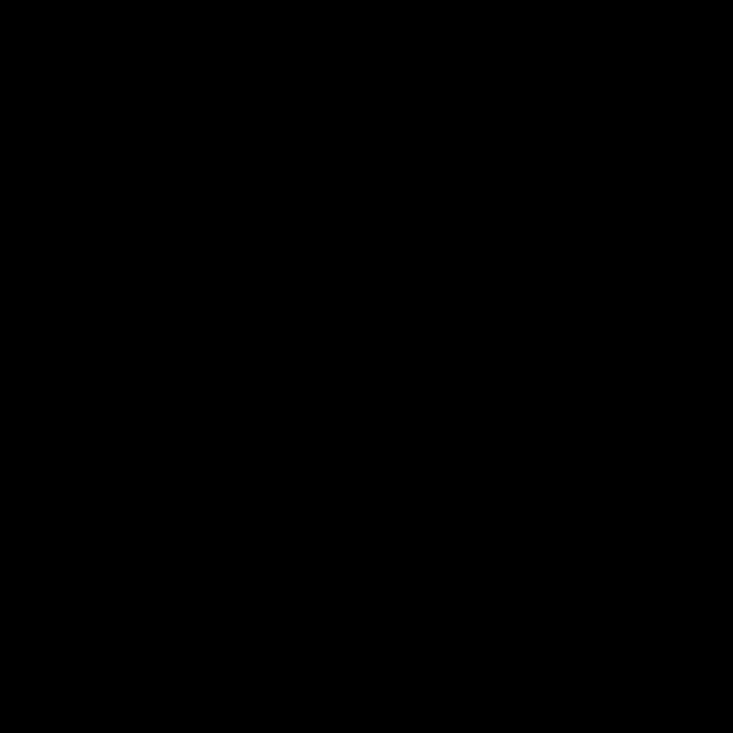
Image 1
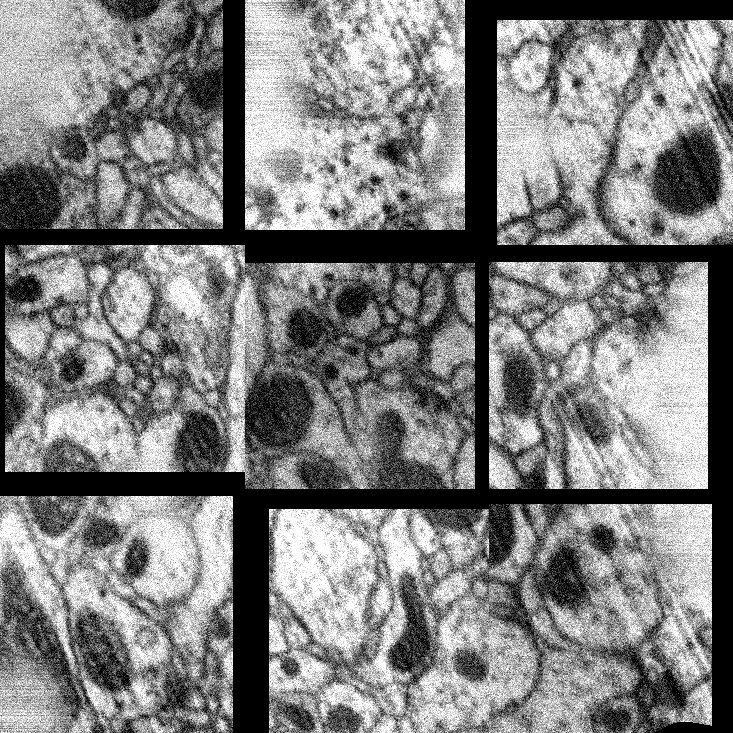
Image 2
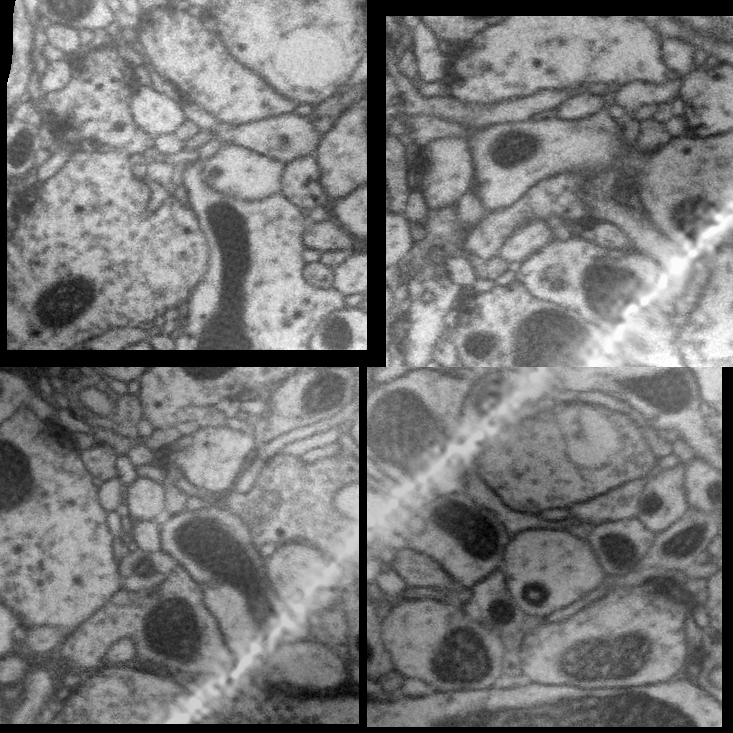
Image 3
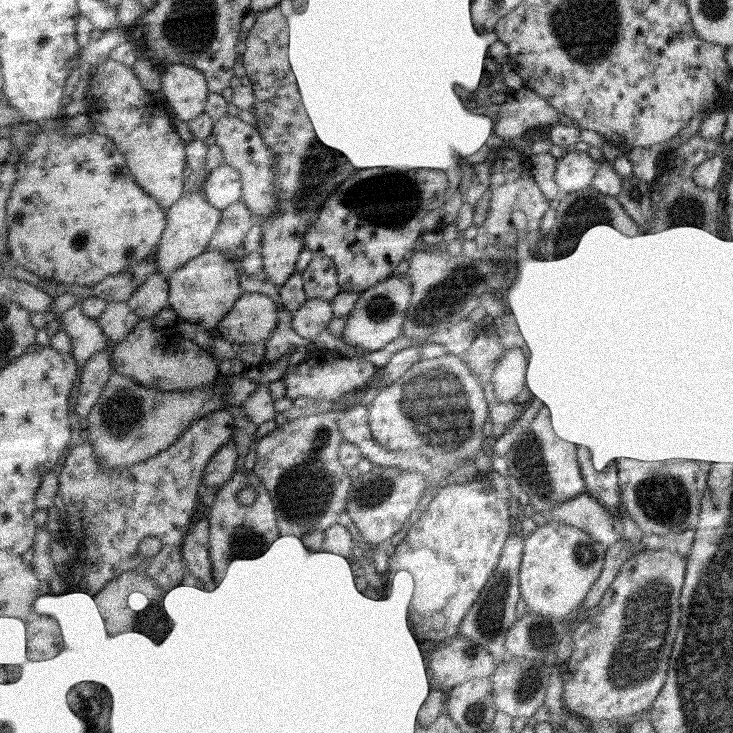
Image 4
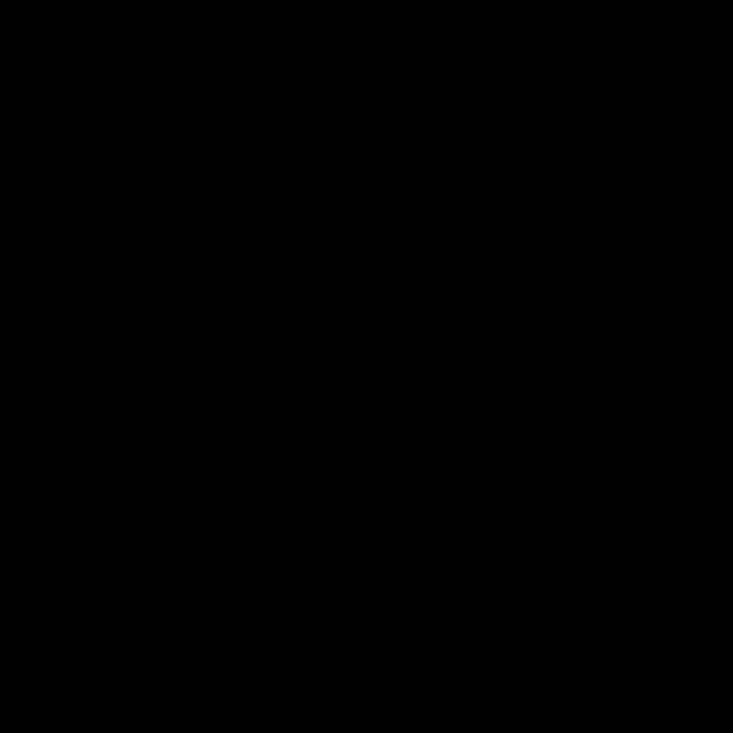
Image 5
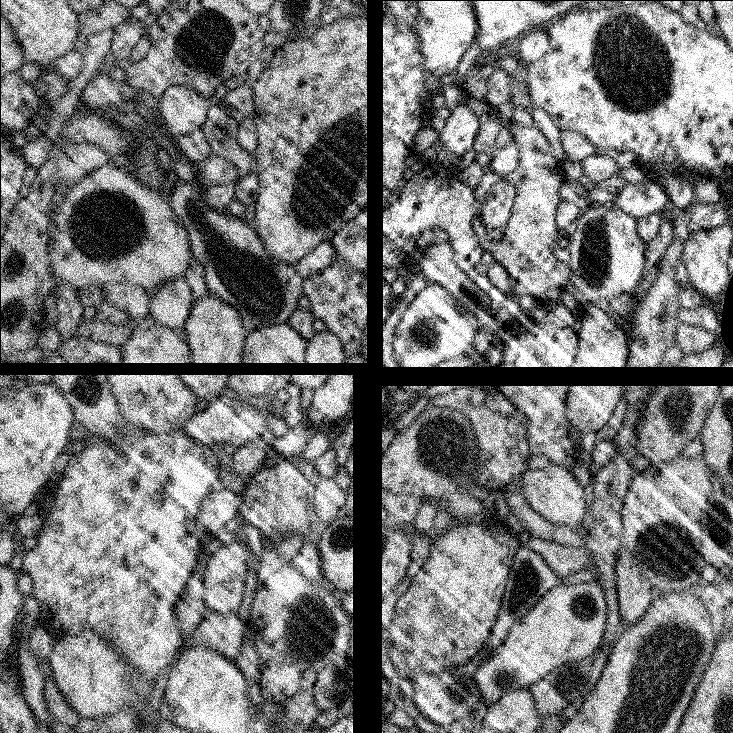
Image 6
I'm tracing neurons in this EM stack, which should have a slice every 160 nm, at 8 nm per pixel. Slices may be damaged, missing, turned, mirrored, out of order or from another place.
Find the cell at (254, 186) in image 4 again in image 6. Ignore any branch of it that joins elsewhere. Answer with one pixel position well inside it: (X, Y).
(221, 131)

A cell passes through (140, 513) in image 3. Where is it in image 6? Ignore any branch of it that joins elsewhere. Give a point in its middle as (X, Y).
(638, 201)

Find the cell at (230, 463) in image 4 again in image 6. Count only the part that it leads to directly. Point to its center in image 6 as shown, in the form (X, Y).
(219, 508)

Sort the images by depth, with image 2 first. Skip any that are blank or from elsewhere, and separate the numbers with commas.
2, 3, 4, 6

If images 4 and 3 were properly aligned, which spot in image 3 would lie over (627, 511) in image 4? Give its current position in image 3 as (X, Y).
(485, 617)

